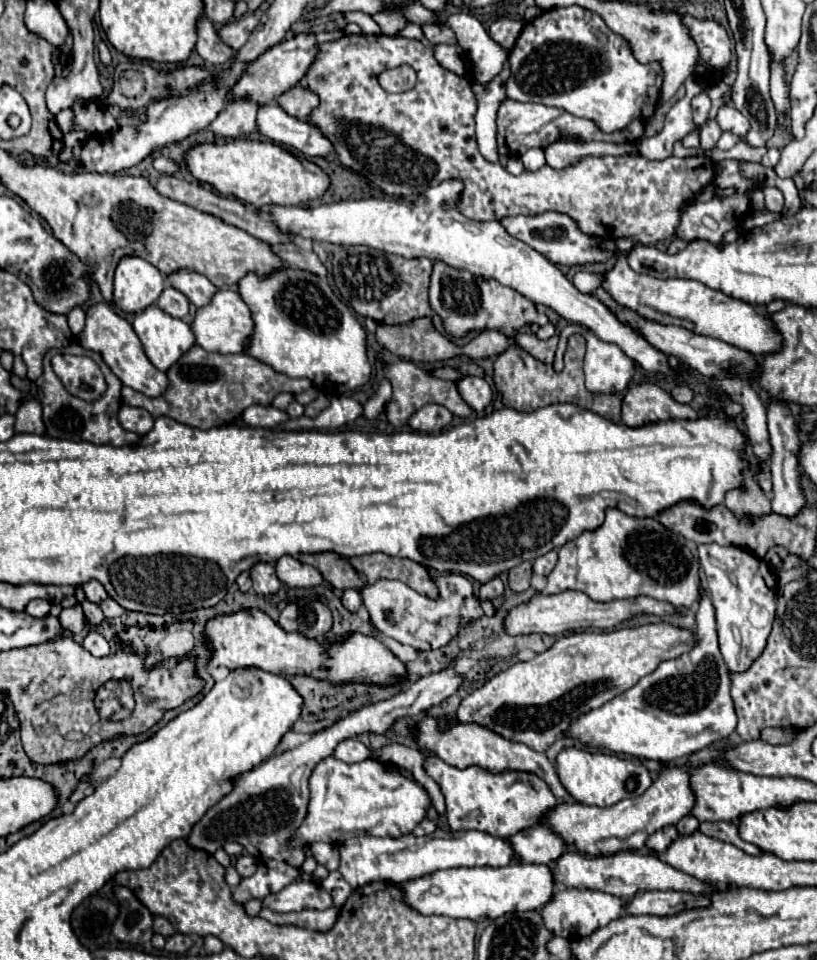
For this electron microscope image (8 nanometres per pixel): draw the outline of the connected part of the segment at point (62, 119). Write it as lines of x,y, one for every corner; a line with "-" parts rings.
69,108
61,111
55,116
55,121
63,134
70,132
73,123
72,110

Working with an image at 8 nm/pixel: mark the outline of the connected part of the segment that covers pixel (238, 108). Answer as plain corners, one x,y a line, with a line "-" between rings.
246,99
226,103
226,109
210,123
210,131
216,137
244,137
256,129
256,111
260,105
248,103

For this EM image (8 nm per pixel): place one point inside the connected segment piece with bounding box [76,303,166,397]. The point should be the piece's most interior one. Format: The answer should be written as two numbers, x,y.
105,332

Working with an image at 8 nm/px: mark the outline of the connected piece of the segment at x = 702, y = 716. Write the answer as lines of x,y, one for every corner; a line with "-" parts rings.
704,587
700,589
698,599
696,635
698,643
690,653
662,661
656,671
640,679
630,691
614,697
598,709
578,715
570,721
564,735
578,739
586,747
666,763
688,757
714,741
730,737
736,729
734,703
730,699
730,677
718,651
714,607

